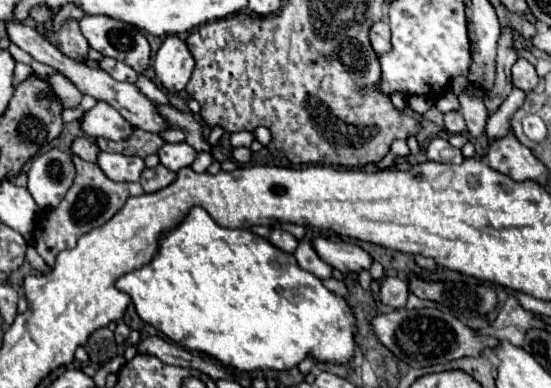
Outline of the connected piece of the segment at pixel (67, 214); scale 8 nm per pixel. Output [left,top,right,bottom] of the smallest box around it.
[36,157,144,267]

